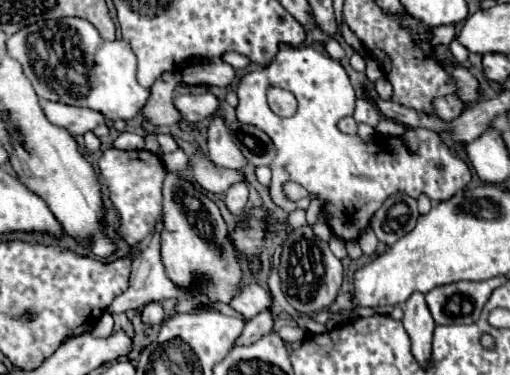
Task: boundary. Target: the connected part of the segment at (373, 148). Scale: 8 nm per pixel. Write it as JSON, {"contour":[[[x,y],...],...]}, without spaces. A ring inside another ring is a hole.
{"contour":[[[280,45],[276,59],[268,67],[246,73],[238,83],[238,121],[256,125],[260,131],[268,133],[276,147],[276,159],[270,165],[270,197],[280,209],[292,213],[294,209],[306,209],[312,199],[318,199],[322,203],[322,211],[326,213],[330,231],[342,241],[356,241],[392,193],[404,193],[414,199],[424,193],[430,201],[448,201],[448,197],[466,189],[472,179],[468,163],[454,155],[434,131],[416,129],[416,151],[410,151],[402,137],[376,135],[376,139],[372,137],[370,141],[362,141],[358,135],[344,135],[336,127],[338,79],[350,79],[340,61],[330,59],[312,47]],[[268,87],[290,91],[298,101],[296,115],[290,119],[274,115],[266,101]],[[284,181],[300,183],[308,191],[308,197],[290,203],[282,197]]]}

